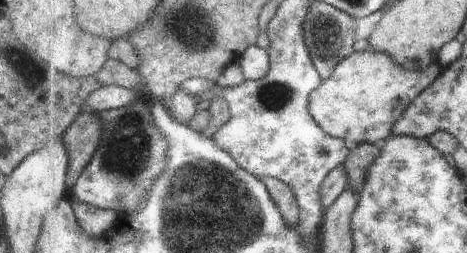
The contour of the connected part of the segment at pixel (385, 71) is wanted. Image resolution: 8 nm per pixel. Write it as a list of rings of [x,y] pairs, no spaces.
[[[363,51],[345,59],[334,70],[332,79],[311,93],[313,118],[326,133],[354,143],[383,145],[394,135],[395,125],[411,103],[426,91],[443,73],[440,62],[418,68],[405,67],[386,52]]]

